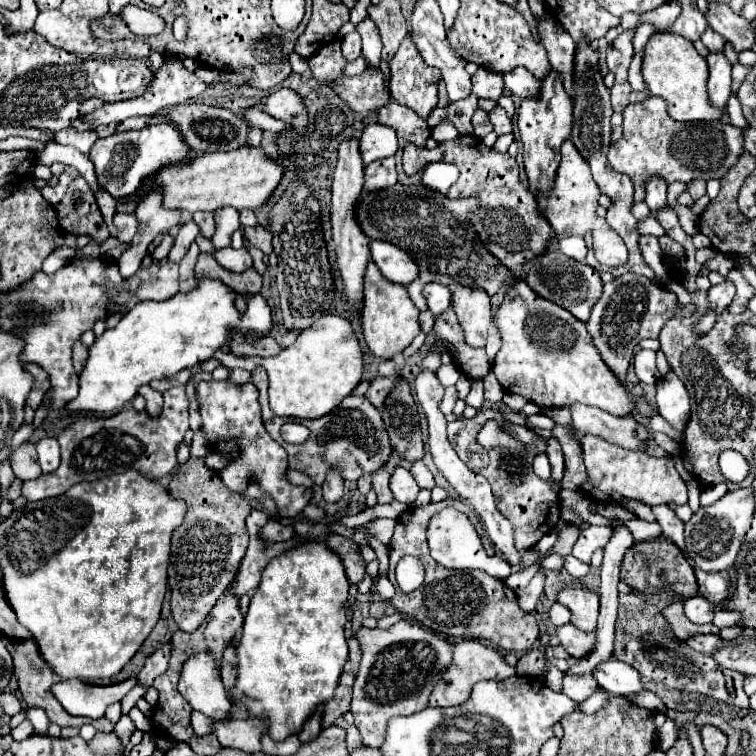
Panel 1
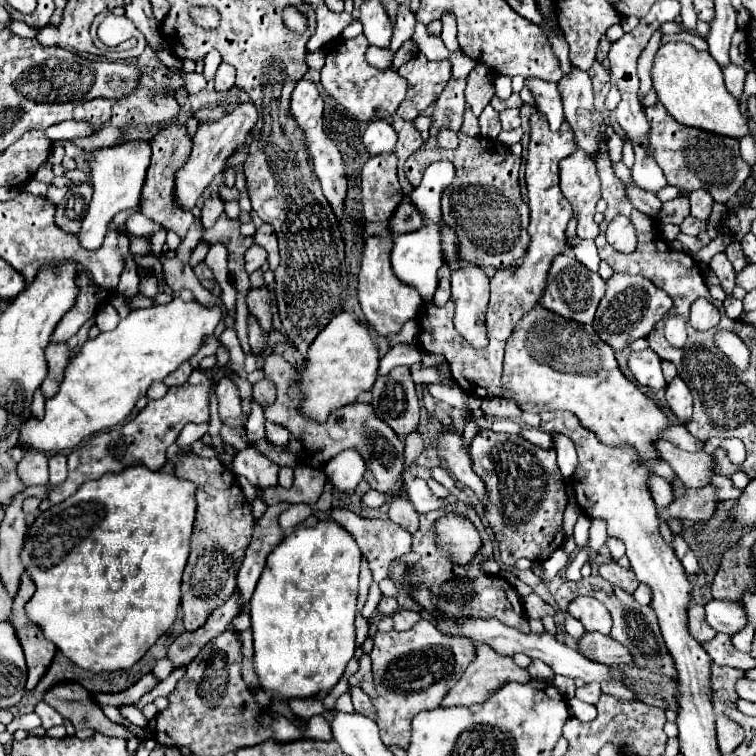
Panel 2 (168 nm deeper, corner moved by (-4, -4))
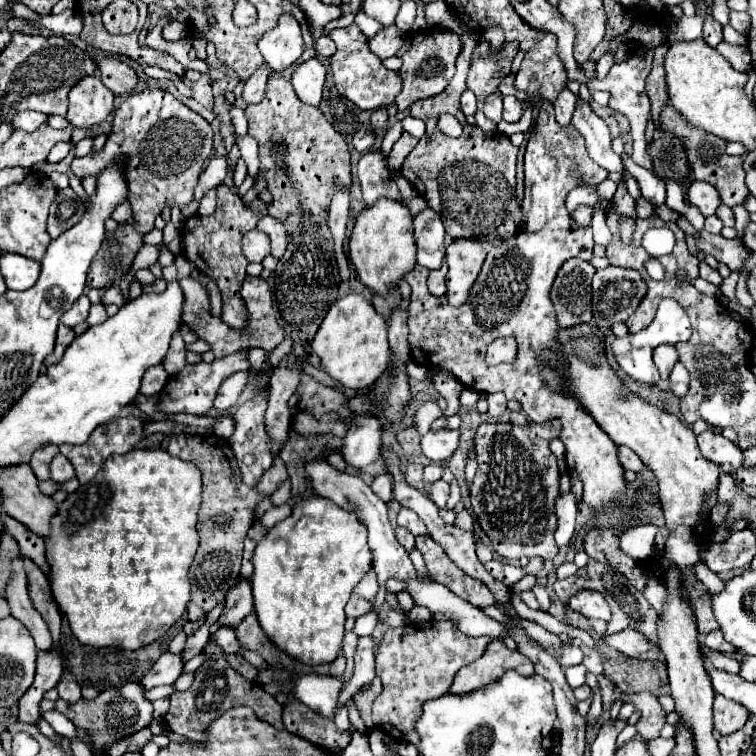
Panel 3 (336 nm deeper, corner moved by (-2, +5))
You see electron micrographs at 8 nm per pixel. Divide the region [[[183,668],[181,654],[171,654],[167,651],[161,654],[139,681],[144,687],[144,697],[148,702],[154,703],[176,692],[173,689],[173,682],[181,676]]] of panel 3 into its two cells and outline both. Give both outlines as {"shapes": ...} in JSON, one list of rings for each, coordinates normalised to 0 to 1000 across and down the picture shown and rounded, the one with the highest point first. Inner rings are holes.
{"shapes":[[[[218,861],[206,872],[200,885],[187,896],[184,902],[190,909],[190,914],[218,906],[229,906],[229,902],[239,894],[242,884],[243,877],[239,865],[226,865],[226,862]]],[[[218,906],[190,914],[190,922],[196,925],[196,929],[204,930],[206,926],[226,921],[229,915],[233,915],[231,911],[229,911],[229,906]]]]}

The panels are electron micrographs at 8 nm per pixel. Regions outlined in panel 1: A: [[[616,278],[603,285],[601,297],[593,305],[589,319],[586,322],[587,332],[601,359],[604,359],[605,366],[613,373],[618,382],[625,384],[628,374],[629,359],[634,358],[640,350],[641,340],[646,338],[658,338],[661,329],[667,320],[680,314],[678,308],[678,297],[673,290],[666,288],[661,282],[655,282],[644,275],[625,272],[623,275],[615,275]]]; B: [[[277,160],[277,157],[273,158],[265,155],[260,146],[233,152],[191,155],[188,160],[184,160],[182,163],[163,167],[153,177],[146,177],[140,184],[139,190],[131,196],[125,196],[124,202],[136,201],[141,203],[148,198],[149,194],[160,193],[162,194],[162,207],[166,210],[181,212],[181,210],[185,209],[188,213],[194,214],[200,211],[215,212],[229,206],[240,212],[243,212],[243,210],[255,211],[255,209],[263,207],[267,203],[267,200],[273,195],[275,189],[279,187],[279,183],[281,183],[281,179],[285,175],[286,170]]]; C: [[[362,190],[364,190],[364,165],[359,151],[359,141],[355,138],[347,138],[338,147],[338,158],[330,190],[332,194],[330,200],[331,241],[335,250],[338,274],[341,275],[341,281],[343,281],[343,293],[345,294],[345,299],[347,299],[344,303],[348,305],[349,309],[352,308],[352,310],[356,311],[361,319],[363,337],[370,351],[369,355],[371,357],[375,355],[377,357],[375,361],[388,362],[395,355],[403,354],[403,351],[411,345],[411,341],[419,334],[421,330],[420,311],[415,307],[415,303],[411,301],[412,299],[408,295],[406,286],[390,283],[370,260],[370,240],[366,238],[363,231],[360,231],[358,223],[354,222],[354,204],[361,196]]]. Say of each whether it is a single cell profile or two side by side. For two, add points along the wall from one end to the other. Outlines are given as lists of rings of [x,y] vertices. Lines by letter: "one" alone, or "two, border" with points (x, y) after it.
A: one
B: one
C: two, border (369, 259), (363, 276), (360, 318)

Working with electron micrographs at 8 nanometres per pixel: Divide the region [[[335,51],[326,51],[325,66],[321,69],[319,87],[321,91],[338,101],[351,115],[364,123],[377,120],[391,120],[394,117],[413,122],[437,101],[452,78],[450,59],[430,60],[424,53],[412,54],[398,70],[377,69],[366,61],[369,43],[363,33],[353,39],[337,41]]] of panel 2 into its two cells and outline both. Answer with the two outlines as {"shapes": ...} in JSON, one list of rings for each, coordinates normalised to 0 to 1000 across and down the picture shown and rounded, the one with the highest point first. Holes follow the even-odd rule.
{"shapes":[[[[480,44],[467,52],[446,54],[443,67],[431,67],[430,87],[425,91],[422,115],[425,120],[447,134],[464,152],[481,163],[499,159],[517,159],[524,155],[528,138],[537,128],[540,110],[525,93],[499,91],[484,81],[488,57]]],[[[552,69],[528,89],[525,97],[537,104],[540,116],[524,155],[536,157],[536,161],[546,161],[546,157],[578,134],[598,103],[598,87],[593,77],[569,79],[561,70]]]]}

